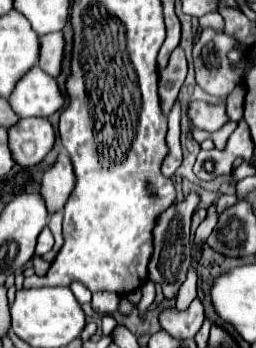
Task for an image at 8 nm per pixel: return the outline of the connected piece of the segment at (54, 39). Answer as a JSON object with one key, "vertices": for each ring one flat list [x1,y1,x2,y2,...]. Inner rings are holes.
{"vertices":[[53,32,53,34,41,36,37,66,49,76,59,76,61,60,63,60,63,34]]}

